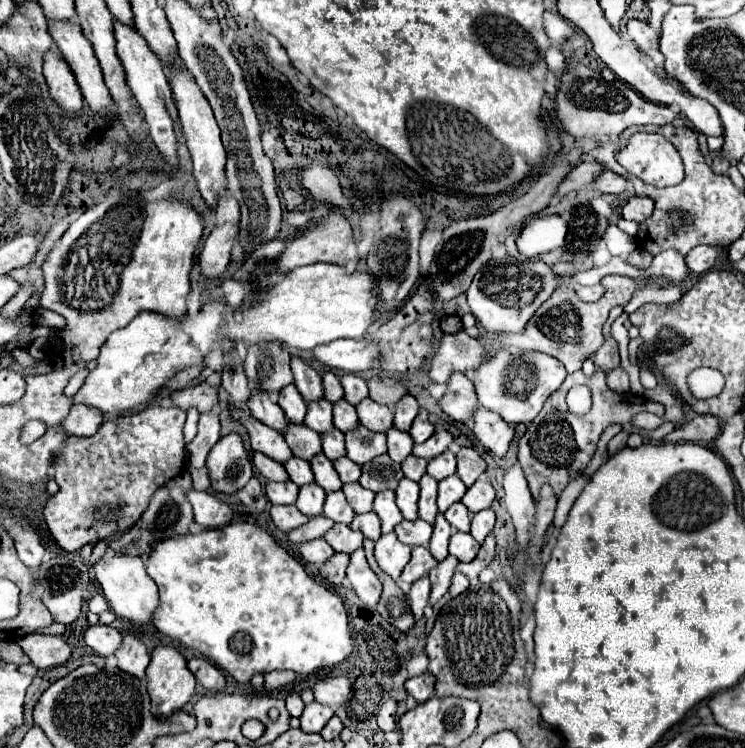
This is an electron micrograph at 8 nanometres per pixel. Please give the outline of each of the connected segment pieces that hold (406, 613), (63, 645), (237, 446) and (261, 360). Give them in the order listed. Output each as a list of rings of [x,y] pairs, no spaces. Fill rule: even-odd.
[[[365,540],[363,544],[365,548],[365,554],[367,554],[367,562],[369,566],[373,568],[373,572],[379,576],[381,584],[383,584],[383,592],[381,592],[381,598],[379,598],[379,604],[377,604],[377,610],[383,618],[389,618],[391,624],[405,632],[409,630],[413,624],[415,624],[415,618],[411,616],[411,608],[407,604],[407,596],[405,592],[399,588],[399,584],[395,580],[391,580],[391,576],[387,576],[375,562],[373,558],[373,540]]]
[[[29,634],[23,640],[17,640],[23,652],[29,656],[31,664],[39,670],[65,664],[71,656],[71,646],[63,640],[63,636],[45,636],[45,634]]]
[[[227,434],[221,438],[219,444],[211,448],[205,464],[211,488],[223,494],[239,492],[253,476],[253,464],[249,460],[251,456],[239,434]]]
[[[251,344],[245,356],[245,372],[249,376],[251,388],[261,388],[267,392],[279,392],[283,386],[293,382],[293,372],[289,368],[291,354],[281,344]]]

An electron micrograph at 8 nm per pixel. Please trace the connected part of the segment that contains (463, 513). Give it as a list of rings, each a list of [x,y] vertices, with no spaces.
[[[457,502],[457,504],[453,504],[447,512],[445,512],[445,518],[447,518],[447,522],[451,524],[451,528],[453,530],[459,530],[459,532],[469,532],[469,512],[467,512],[467,508],[461,504],[461,502]]]

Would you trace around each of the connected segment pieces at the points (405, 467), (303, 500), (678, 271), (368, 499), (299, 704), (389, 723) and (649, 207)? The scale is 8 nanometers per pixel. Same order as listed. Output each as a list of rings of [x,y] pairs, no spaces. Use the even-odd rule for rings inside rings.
[[[411,454],[411,456],[407,456],[407,460],[403,460],[401,470],[403,470],[405,478],[419,482],[419,478],[425,474],[425,466],[427,466],[427,460],[417,458],[417,456],[413,456],[413,454]]]
[[[305,484],[303,488],[299,488],[299,500],[295,502],[295,506],[305,514],[305,516],[317,516],[323,512],[323,502],[325,502],[325,492],[323,488],[319,488],[319,484]]]
[[[667,250],[653,258],[647,276],[667,276],[671,282],[681,282],[689,276],[689,268],[685,266],[683,256],[679,256],[679,252]]]
[[[343,484],[343,492],[347,492],[347,502],[351,504],[351,508],[357,512],[357,514],[363,514],[363,512],[371,512],[373,508],[373,498],[375,494],[367,488],[363,488],[361,484]]]
[[[289,694],[287,696],[287,710],[289,710],[289,714],[291,716],[301,716],[303,714],[303,708],[305,708],[305,704],[303,704],[303,700],[301,700],[301,696],[299,694]]]
[[[389,698],[381,704],[379,714],[377,714],[377,722],[383,732],[391,732],[397,728],[397,700],[395,698]]]
[[[633,196],[627,200],[627,204],[623,206],[623,218],[625,220],[633,220],[633,222],[643,222],[651,216],[653,212],[653,200],[651,198],[641,198],[641,196]]]

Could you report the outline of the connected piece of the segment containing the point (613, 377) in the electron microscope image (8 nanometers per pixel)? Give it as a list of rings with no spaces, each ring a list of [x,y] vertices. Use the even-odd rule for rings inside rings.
[[[615,368],[615,370],[611,370],[609,374],[607,374],[607,384],[609,384],[609,388],[611,390],[615,390],[615,392],[629,392],[629,376],[627,376],[627,372],[623,370],[623,368]]]

